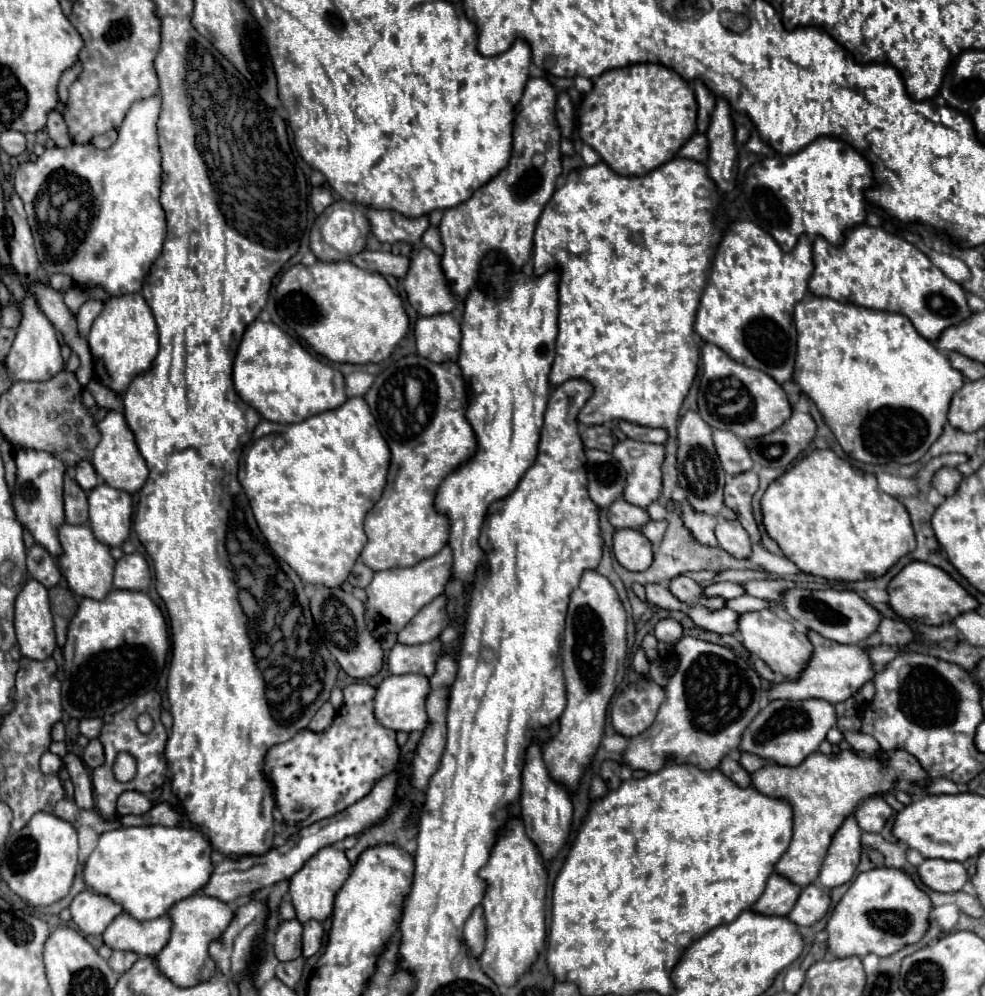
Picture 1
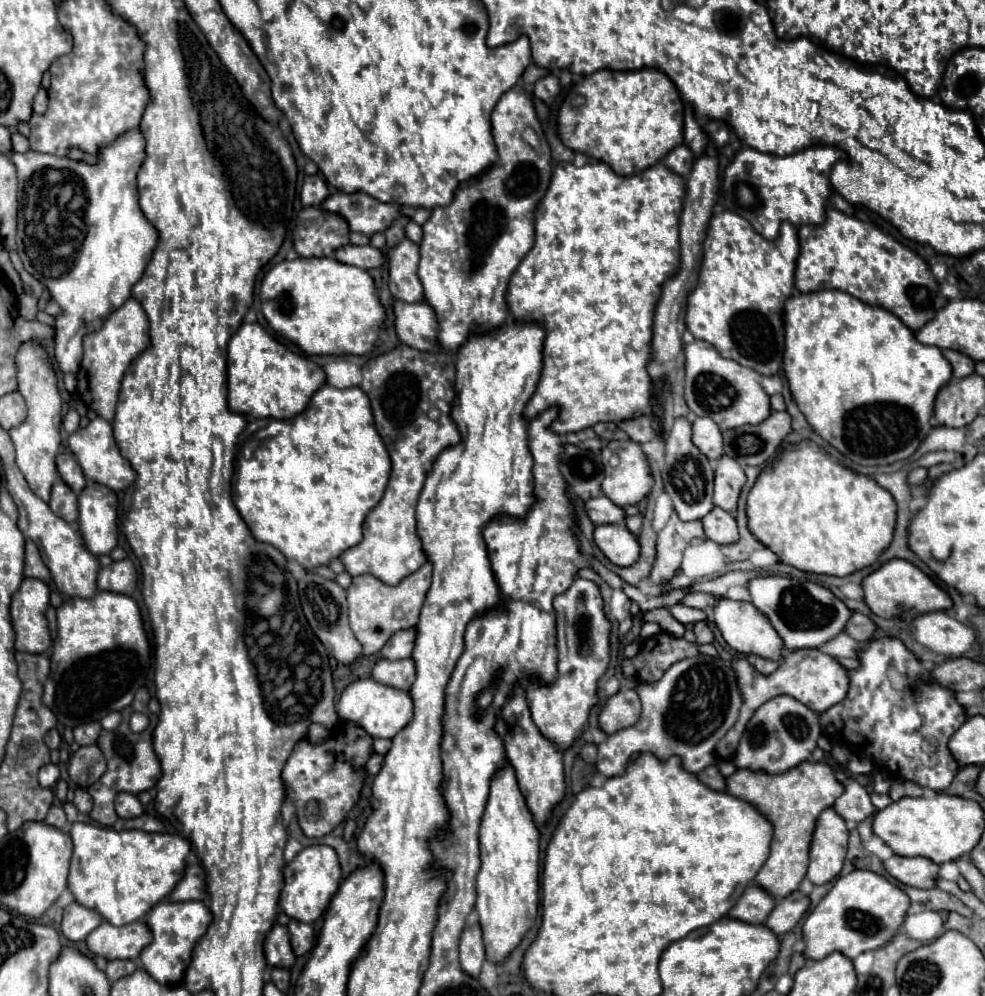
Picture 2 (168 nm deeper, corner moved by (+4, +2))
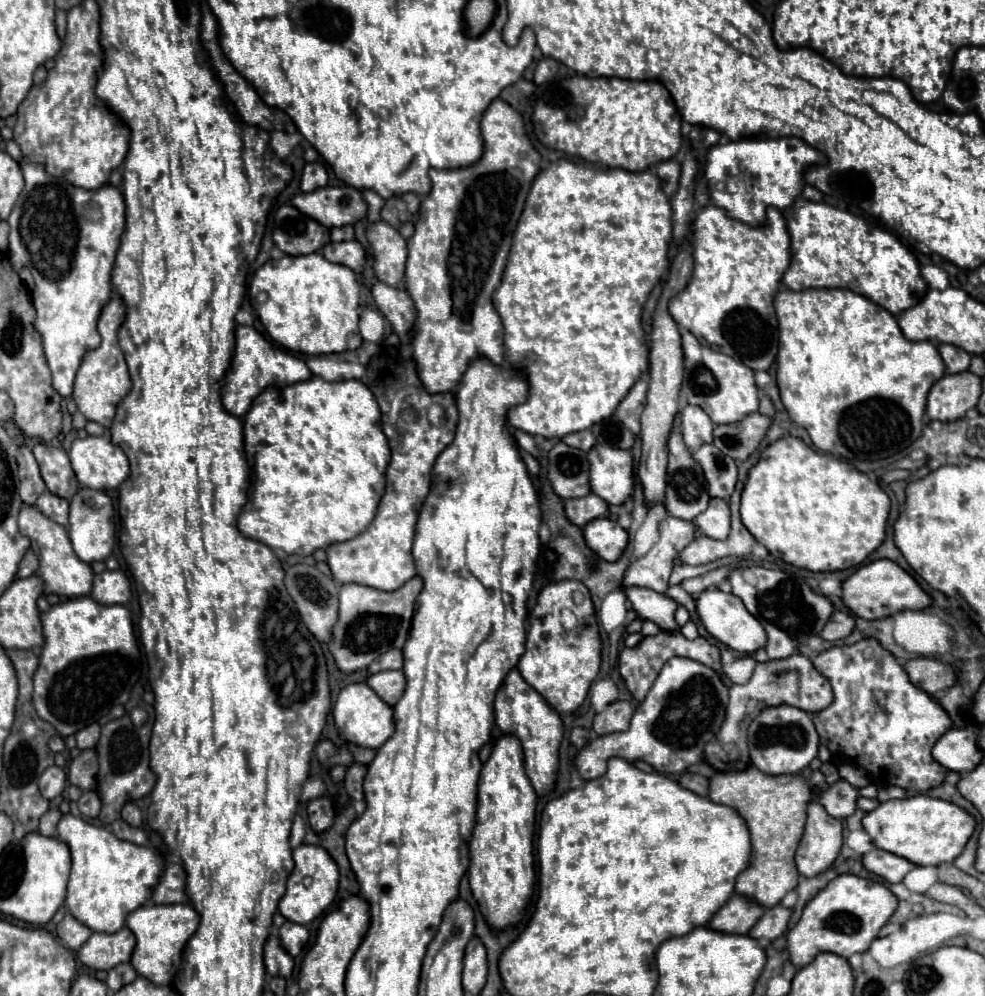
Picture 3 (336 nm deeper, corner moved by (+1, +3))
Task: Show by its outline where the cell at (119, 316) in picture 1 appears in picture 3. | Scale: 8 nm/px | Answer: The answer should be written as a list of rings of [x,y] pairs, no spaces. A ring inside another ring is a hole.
[[[114,292],[110,294],[110,300],[104,304],[100,318],[98,318],[98,334],[102,336],[102,344],[96,350],[90,350],[78,370],[76,376],[76,384],[74,384],[74,402],[78,406],[78,410],[86,416],[86,420],[98,422],[104,428],[108,428],[114,420],[118,402],[130,392],[130,374],[128,374],[128,366],[124,360],[124,354],[118,346],[118,326],[122,324],[126,314],[126,308],[120,300],[120,296]]]

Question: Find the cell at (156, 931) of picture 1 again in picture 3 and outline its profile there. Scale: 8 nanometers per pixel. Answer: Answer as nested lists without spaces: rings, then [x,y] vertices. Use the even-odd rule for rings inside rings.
[[[122,928],[116,934],[92,932],[92,936],[86,940],[86,944],[78,950],[78,960],[92,970],[106,970],[108,972],[110,968],[114,968],[122,962],[128,962],[132,950],[134,950],[134,936],[130,936],[130,932],[126,932],[126,928]]]

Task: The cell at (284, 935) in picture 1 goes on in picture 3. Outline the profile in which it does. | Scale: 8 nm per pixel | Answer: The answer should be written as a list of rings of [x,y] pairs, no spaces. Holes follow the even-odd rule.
[[[270,936],[264,946],[264,966],[272,976],[288,978],[292,974],[294,962],[290,954],[280,946],[280,940],[276,936]]]

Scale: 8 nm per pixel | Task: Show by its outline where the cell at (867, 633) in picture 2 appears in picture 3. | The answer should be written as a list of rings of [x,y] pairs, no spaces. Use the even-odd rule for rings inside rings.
[[[834,612],[830,616],[830,620],[826,622],[826,628],[822,628],[822,632],[818,636],[828,642],[834,642],[834,640],[846,638],[852,630],[854,630],[852,616],[848,616],[846,612]]]

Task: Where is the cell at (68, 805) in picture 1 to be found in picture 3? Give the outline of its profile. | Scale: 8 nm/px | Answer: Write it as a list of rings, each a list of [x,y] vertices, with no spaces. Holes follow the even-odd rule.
[[[48,810],[42,820],[40,820],[40,826],[38,826],[38,832],[42,836],[56,836],[56,824],[60,820],[60,810]]]

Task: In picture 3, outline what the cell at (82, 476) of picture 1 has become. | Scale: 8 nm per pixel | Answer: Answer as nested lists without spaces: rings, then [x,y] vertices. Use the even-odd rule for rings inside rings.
[[[36,444],[32,448],[34,458],[40,466],[40,476],[54,496],[60,496],[64,500],[70,500],[74,492],[78,490],[78,480],[74,476],[74,470],[70,468],[68,454],[62,450],[62,446],[46,446]]]

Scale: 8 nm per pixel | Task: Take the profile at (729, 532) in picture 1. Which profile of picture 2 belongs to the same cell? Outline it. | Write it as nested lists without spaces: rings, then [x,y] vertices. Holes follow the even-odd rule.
[[[715,507],[711,513],[707,513],[703,519],[705,535],[719,543],[719,545],[731,545],[731,541],[739,541],[739,531],[735,525],[735,517],[719,507]]]

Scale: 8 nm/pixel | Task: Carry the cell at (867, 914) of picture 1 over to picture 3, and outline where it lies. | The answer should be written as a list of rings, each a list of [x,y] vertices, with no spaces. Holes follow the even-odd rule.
[[[852,874],[836,876],[804,906],[798,924],[788,932],[786,950],[790,954],[790,962],[800,970],[820,952],[832,952],[842,958],[850,958],[856,952],[866,952],[896,908],[896,896],[880,882]]]

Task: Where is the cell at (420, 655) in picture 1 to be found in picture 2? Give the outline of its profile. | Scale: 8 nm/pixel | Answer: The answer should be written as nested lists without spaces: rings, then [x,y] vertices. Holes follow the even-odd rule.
[[[411,657],[403,659],[403,661],[379,659],[373,669],[373,677],[379,683],[407,691],[415,681],[415,661],[411,661]]]

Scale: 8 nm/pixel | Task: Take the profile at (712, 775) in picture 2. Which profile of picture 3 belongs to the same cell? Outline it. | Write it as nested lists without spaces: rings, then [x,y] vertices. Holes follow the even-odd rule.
[[[684,772],[684,774],[678,778],[678,784],[684,786],[686,790],[690,790],[690,792],[702,796],[702,798],[708,796],[708,778],[704,778],[704,776]]]

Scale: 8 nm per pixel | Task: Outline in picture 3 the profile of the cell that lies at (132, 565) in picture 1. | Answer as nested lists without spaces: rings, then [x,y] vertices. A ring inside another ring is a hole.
[[[106,570],[94,576],[90,596],[98,600],[98,604],[126,604],[130,600],[130,580],[120,570]]]

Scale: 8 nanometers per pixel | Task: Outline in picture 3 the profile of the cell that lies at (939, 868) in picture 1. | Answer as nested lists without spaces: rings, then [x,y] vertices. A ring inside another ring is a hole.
[[[880,848],[866,852],[862,856],[862,864],[870,874],[876,874],[886,882],[902,882],[902,878],[912,868],[916,868],[912,862],[908,862],[896,854],[890,854],[886,850],[880,850]]]

